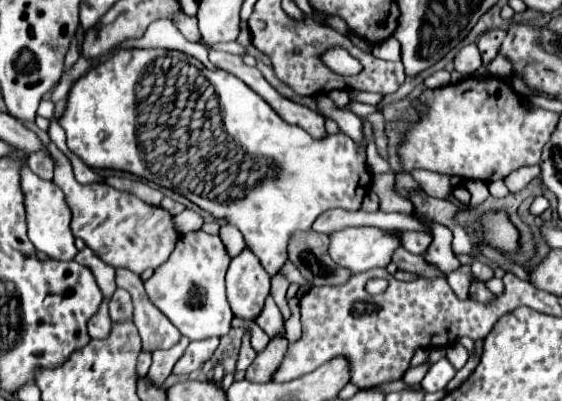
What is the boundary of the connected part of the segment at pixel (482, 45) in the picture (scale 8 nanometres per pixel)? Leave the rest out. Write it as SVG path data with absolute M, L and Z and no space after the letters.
M491 29L479 37L477 47L479 47L481 57L483 57L483 67L477 71L477 75L481 75L481 77L487 75L487 63L499 53L503 39L505 39L505 29Z

